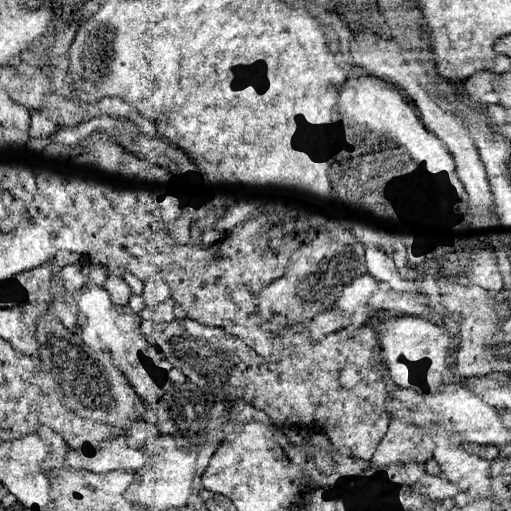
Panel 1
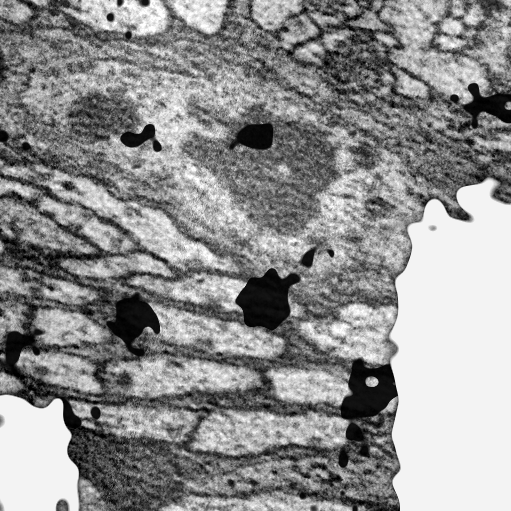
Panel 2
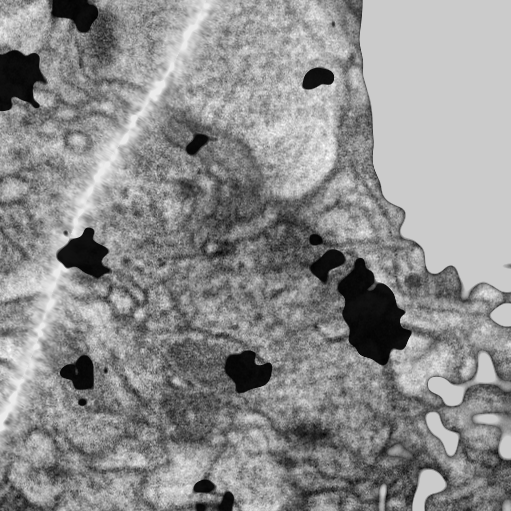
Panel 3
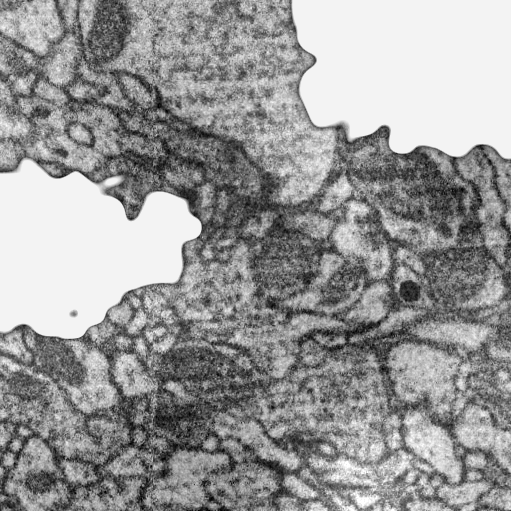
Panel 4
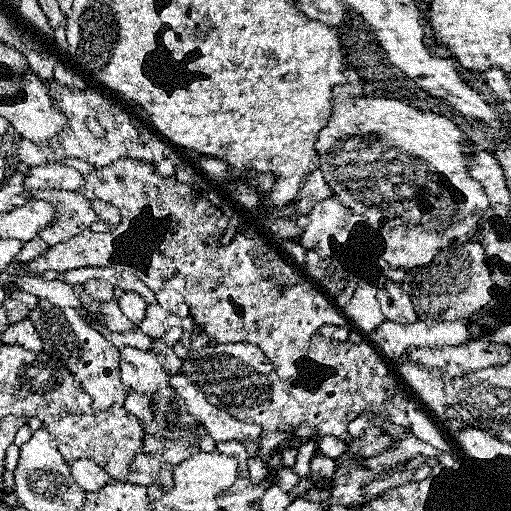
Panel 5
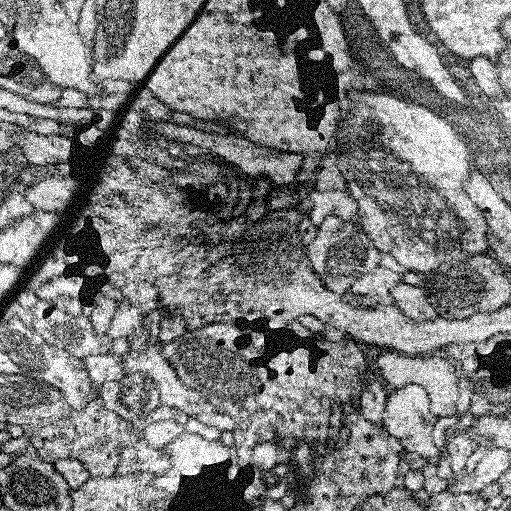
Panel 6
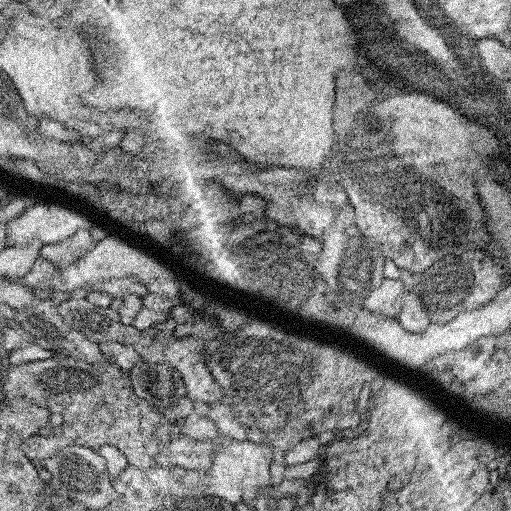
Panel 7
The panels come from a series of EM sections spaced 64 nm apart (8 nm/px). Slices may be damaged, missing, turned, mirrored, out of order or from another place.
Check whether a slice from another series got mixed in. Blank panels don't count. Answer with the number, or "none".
2

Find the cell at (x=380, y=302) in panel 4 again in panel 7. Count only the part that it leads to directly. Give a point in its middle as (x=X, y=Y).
(x=390, y=298)

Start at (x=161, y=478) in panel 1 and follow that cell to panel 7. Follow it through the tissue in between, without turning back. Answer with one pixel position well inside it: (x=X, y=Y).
(x=240, y=468)

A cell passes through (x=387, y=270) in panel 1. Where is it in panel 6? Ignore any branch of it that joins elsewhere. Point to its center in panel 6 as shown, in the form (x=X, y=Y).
(x=342, y=205)

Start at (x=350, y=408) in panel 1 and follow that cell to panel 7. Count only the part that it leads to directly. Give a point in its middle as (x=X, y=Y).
(x=298, y=395)

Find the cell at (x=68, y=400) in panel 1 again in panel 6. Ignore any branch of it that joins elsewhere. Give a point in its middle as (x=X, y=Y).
(x=39, y=361)

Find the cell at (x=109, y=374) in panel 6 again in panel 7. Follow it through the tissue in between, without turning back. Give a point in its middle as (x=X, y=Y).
(x=123, y=358)

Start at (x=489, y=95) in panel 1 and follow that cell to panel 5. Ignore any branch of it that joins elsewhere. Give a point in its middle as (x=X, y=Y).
(x=496, y=77)

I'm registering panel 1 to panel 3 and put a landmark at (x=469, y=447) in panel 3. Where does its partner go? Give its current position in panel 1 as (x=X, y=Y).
(x=466, y=440)

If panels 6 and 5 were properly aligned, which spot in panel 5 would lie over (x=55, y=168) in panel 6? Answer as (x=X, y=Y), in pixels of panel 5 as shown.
(x=58, y=155)

